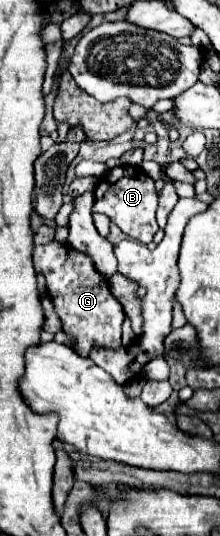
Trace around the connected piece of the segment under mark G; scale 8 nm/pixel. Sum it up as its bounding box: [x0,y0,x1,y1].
[33,241,123,357]

